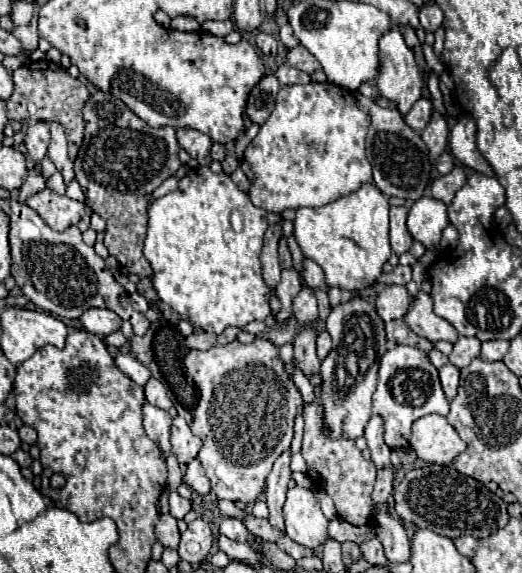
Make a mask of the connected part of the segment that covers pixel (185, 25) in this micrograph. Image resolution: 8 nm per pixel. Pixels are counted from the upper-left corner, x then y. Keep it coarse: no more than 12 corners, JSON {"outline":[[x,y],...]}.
{"outline":[[191,17],[173,21],[177,31],[201,31],[201,25]]}

